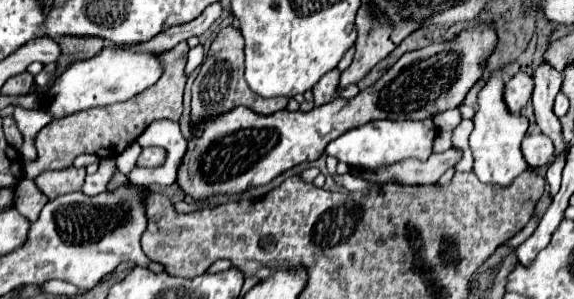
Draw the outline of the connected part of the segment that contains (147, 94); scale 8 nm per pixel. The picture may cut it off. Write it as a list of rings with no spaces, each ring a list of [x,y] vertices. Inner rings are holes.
[[[178,43],[172,51],[166,51],[164,75],[148,91],[142,91],[140,95],[136,95],[136,99],[130,99],[128,103],[86,109],[76,115],[68,115],[58,121],[52,121],[44,129],[40,129],[40,133],[34,139],[38,159],[32,163],[28,161],[24,165],[24,175],[28,179],[36,179],[36,175],[44,171],[66,169],[82,153],[94,153],[102,159],[114,159],[128,145],[132,145],[152,121],[158,121],[158,119],[178,121],[182,115],[182,95],[184,95],[184,83],[186,83],[186,77],[184,77],[186,55],[188,55],[186,43]]]

